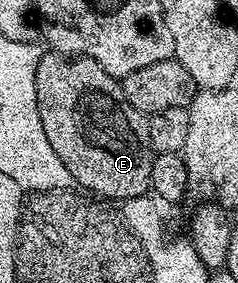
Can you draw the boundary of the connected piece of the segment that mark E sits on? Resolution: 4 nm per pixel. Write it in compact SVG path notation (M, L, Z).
M53 50L47 51L47 53L47 56L46 53L39 55L36 74L34 75L34 81L36 82L36 106L40 114L40 126L44 126L44 138L48 138L48 146L52 146L52 150L56 150L56 158L60 158L60 162L64 162L68 174L72 174L72 178L76 178L76 182L80 182L80 186L84 186L87 192L92 192L101 199L131 200L137 196L147 195L151 191L152 162L156 153L152 142L148 138L147 117L135 110L128 102L128 98L124 98L124 90L119 77L108 74L108 70L104 70L104 66L100 66L100 62L96 62L87 56L68 57Z

